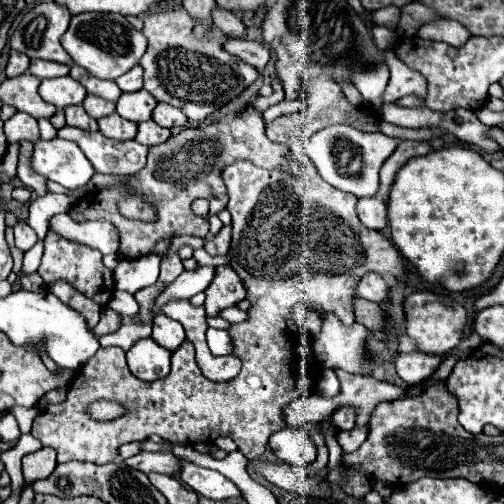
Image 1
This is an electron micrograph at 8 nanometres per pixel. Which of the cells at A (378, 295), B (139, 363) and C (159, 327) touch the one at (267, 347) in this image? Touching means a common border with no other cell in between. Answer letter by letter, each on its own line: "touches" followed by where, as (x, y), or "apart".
A: touches (363, 275)
B: touches (142, 379)
C: touches (179, 345)

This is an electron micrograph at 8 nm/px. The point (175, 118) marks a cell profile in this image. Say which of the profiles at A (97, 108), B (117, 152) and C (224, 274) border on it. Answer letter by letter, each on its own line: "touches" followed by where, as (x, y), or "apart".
A: apart
B: apart
C: apart

